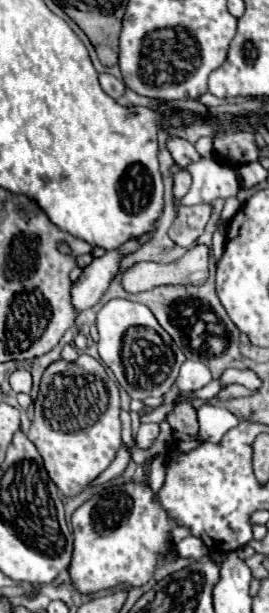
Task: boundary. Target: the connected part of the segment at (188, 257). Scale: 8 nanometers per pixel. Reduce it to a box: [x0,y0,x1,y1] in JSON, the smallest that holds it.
[121,244,209,294]

